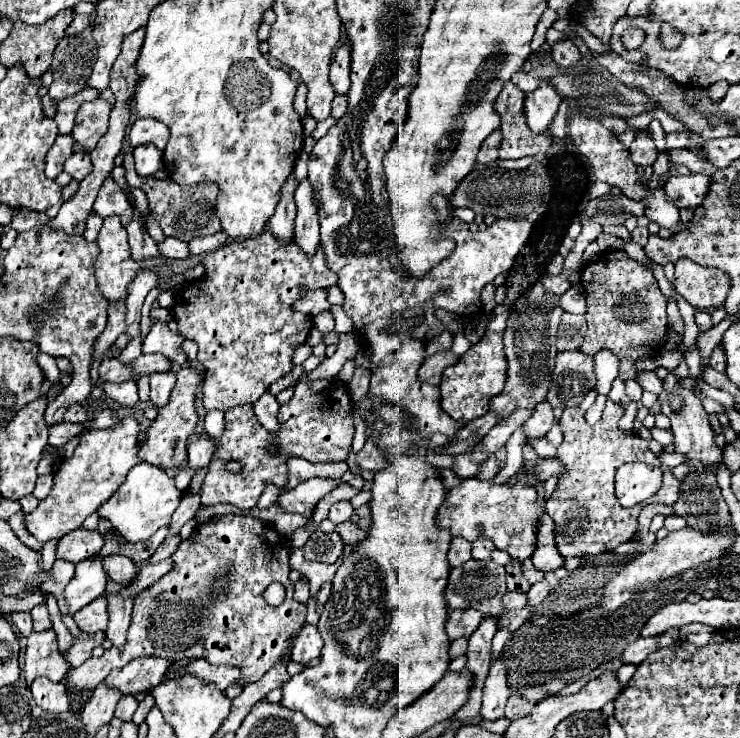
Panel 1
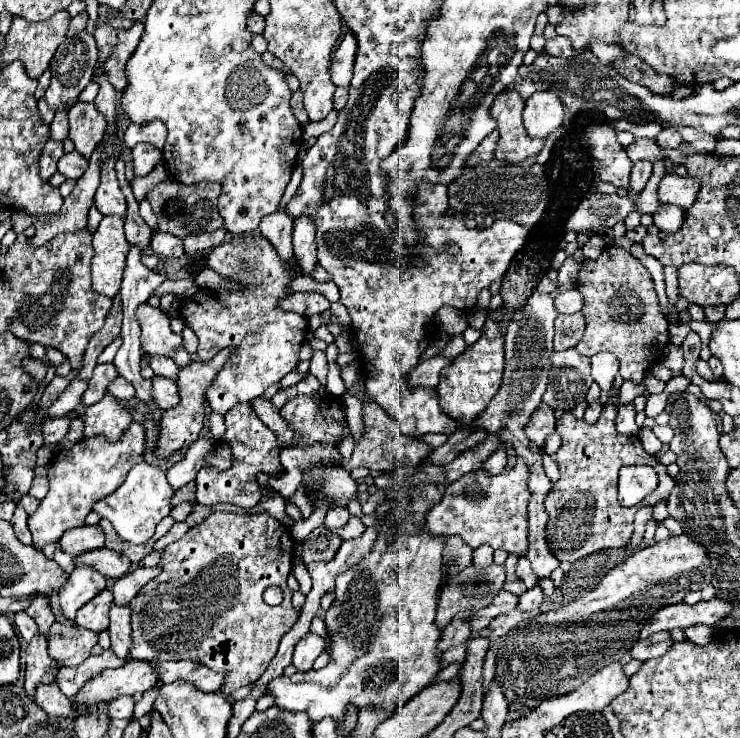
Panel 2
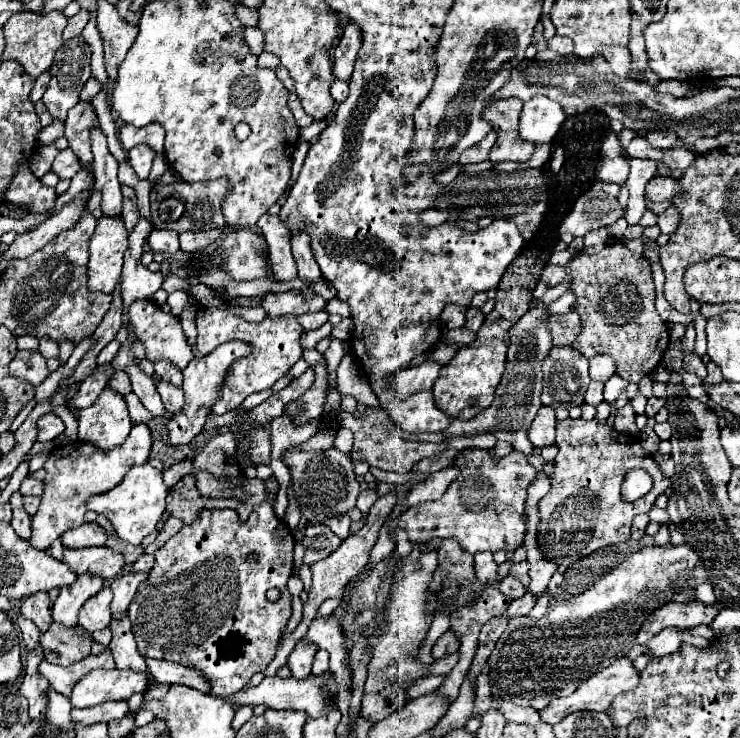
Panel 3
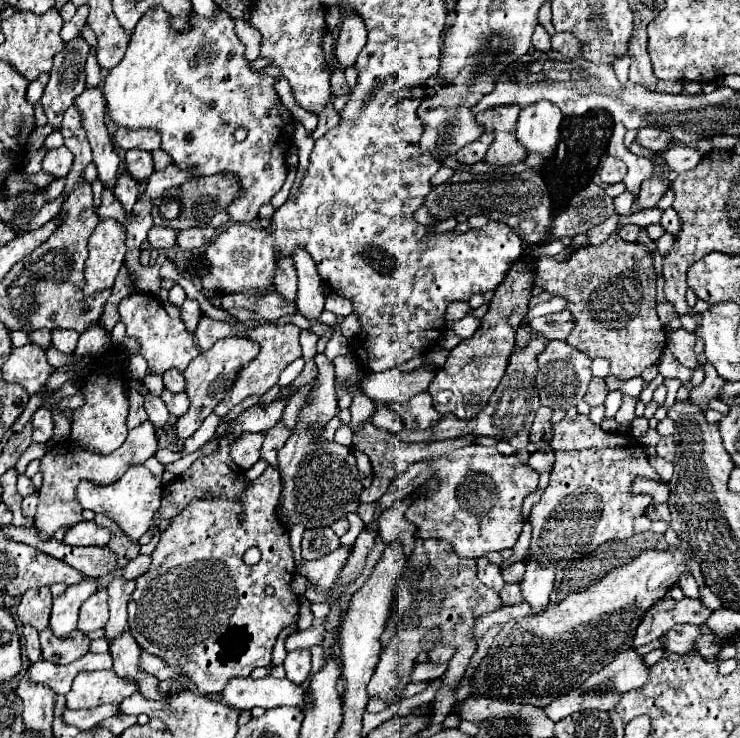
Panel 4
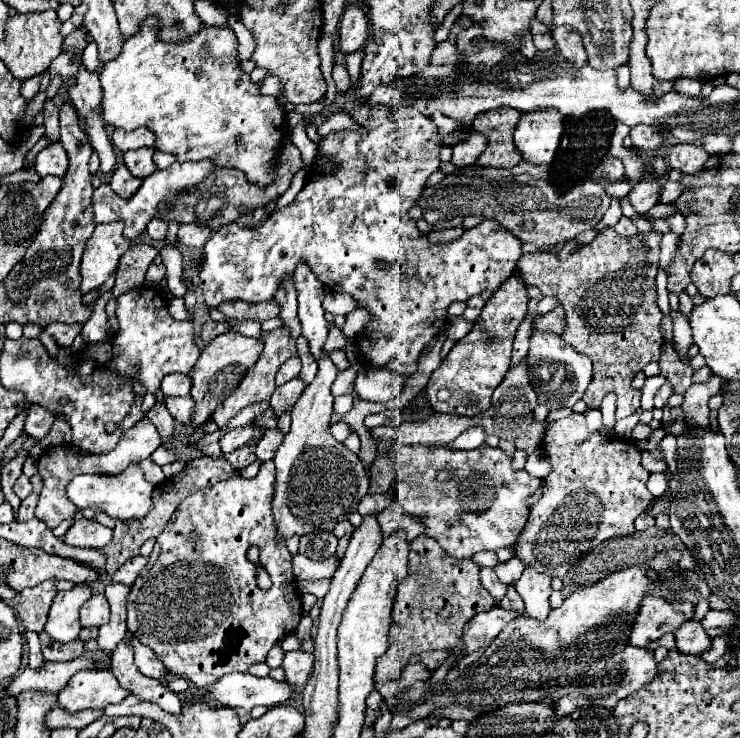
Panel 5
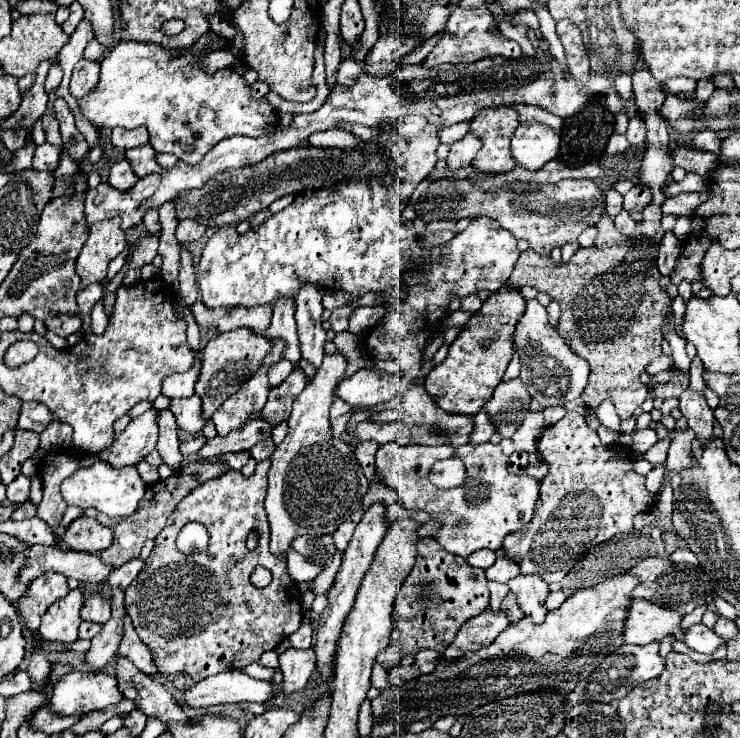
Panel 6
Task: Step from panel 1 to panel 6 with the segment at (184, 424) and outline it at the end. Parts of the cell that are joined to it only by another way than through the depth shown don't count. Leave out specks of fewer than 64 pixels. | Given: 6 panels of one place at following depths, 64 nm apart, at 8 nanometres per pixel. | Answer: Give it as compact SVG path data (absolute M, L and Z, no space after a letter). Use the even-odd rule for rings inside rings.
M236 328L232 332L214 336L202 350L202 370L196 382L196 394L202 398L204 416L212 416L224 400L236 394L240 386L260 370L260 364L264 362L264 356L268 356L270 350L272 350L272 340L254 334L248 328Z

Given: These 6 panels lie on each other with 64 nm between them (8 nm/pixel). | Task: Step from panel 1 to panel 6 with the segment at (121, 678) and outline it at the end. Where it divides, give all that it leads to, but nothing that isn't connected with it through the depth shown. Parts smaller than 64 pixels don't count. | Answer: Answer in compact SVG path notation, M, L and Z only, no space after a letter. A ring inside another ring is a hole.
M70 672L52 688L48 710L58 716L92 712L122 700L116 678L106 672Z

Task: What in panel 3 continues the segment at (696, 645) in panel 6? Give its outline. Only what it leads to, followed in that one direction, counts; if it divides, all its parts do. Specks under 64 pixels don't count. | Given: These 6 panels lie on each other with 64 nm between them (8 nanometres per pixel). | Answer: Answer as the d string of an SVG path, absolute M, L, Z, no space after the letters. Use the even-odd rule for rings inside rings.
M664 628L664 632L660 632L658 636L654 636L648 642L648 654L650 656L666 656L672 652L678 652L682 646L682 634L690 634L690 630L682 630L682 628Z

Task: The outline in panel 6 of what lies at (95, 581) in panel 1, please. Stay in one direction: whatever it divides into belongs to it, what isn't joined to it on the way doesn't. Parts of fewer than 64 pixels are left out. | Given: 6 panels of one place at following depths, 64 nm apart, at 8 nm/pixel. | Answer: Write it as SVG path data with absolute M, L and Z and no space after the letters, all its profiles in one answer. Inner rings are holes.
M80 588L72 590L64 598L56 600L42 616L38 636L48 642L74 642L74 640L78 640L78 626L82 622L80 620L82 604L84 604L84 600L82 600Z

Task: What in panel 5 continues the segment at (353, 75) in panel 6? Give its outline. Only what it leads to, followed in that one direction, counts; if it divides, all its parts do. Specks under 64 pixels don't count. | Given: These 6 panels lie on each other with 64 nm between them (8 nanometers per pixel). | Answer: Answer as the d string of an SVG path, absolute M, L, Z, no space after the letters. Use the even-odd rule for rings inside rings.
M336 64L336 66L334 66L334 70L332 70L332 78L334 78L334 82L336 82L336 90L340 90L340 92L348 90L350 74L348 74L346 64Z

